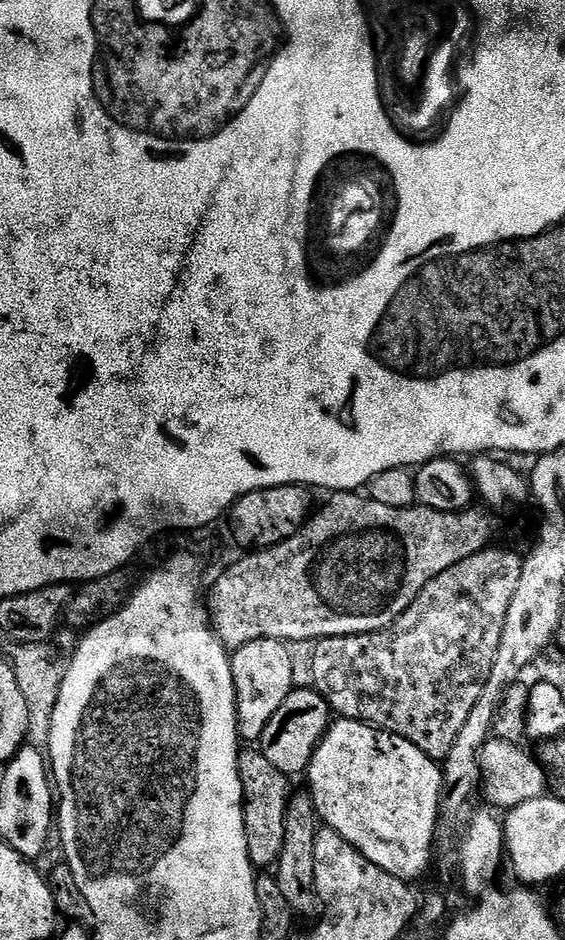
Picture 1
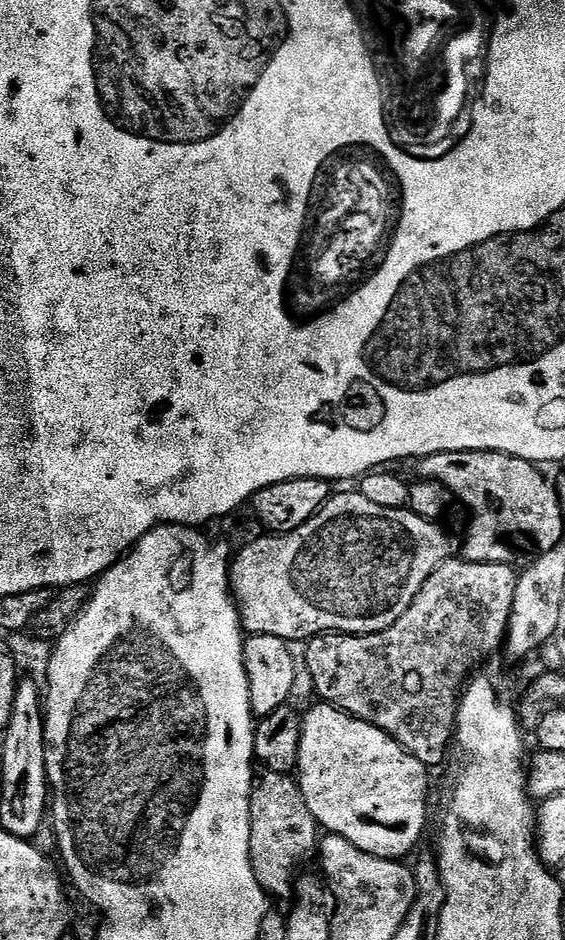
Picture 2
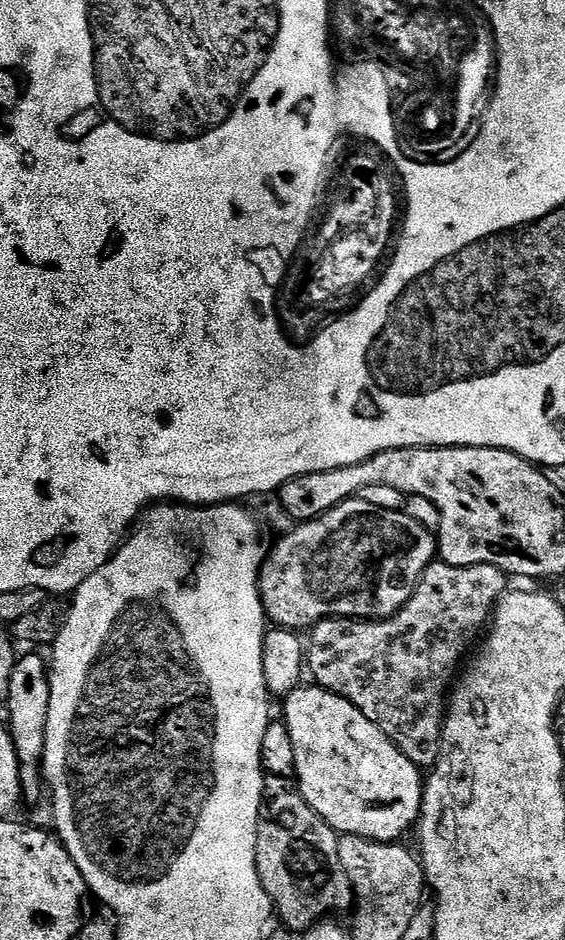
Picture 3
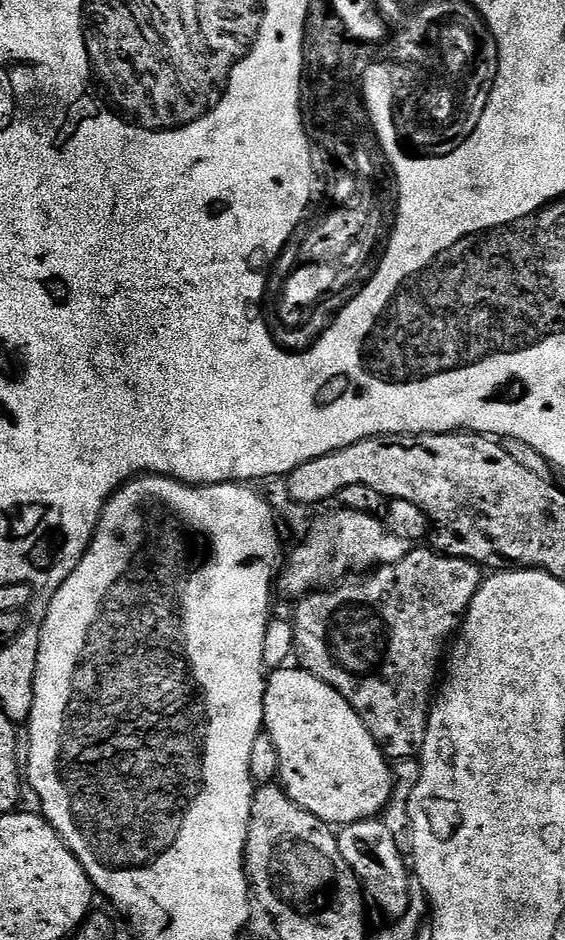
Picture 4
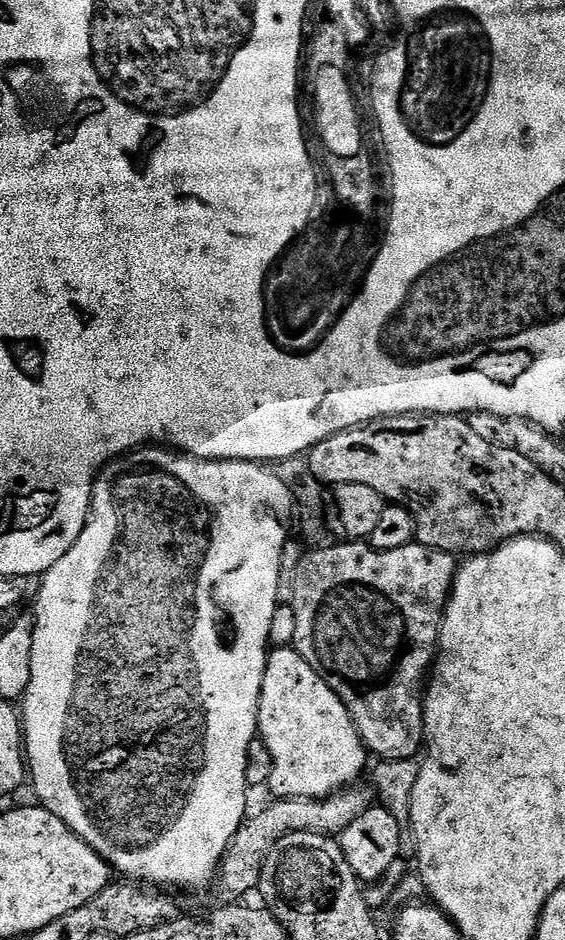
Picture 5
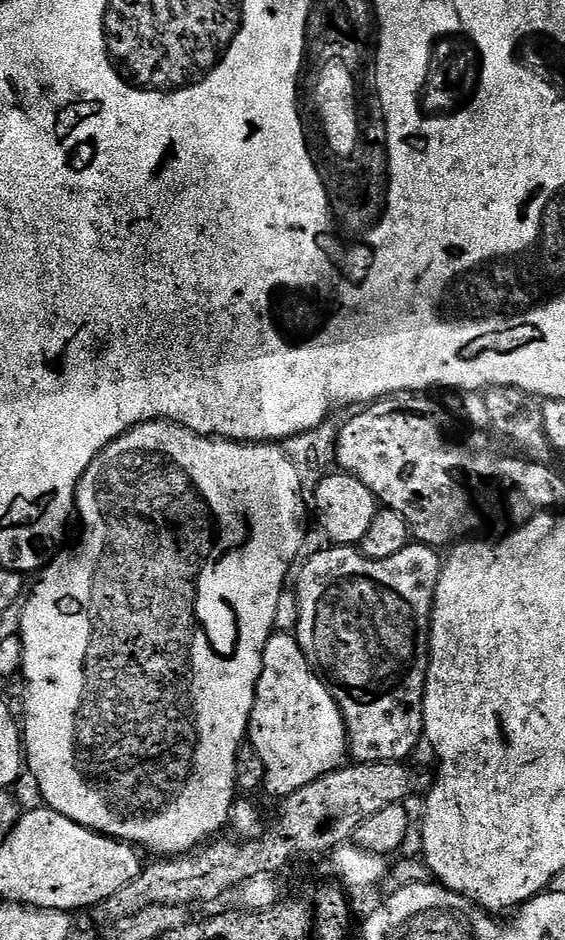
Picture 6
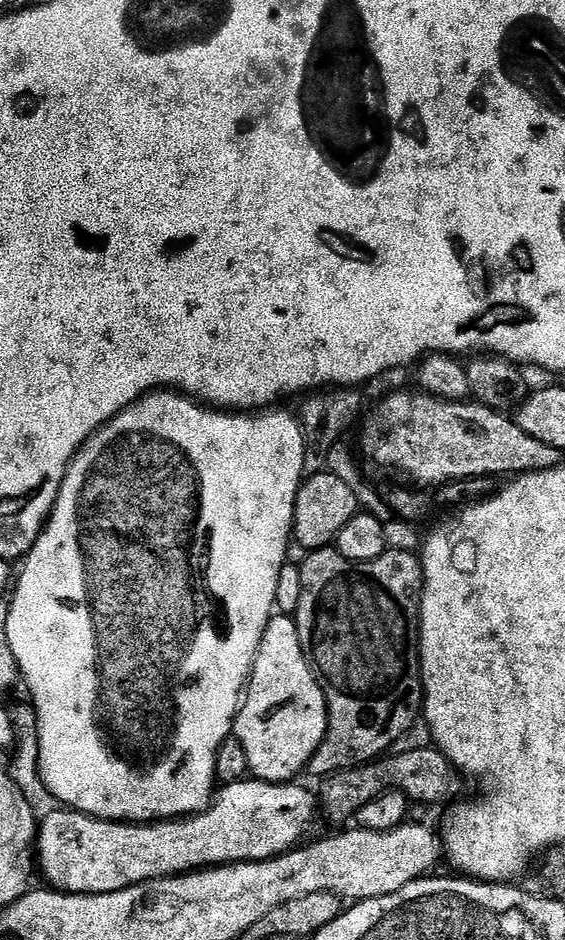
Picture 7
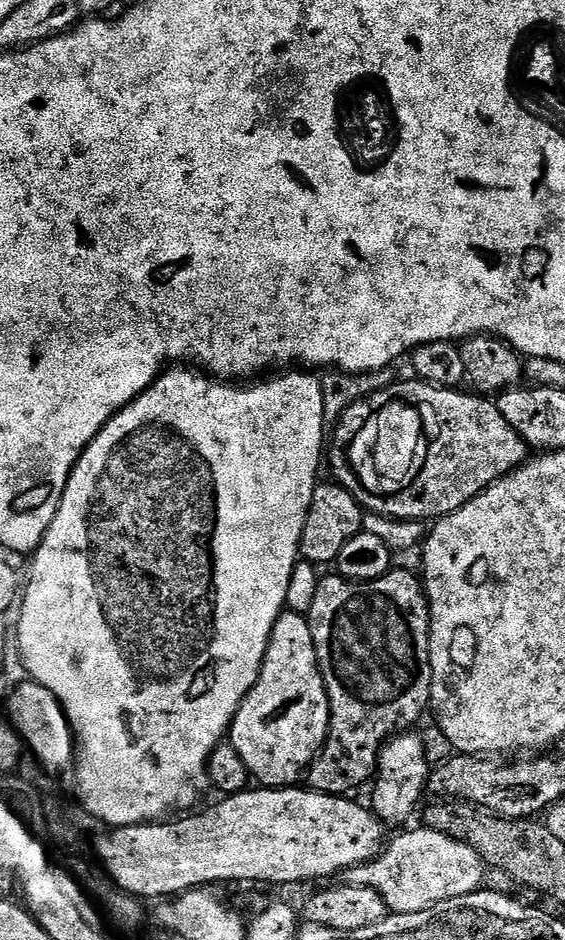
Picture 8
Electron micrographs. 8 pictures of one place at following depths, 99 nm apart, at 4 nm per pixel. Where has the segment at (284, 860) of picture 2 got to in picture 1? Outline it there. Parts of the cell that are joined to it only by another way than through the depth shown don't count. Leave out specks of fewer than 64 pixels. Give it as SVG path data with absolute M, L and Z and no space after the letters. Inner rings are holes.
M248 746L240 753L240 777L244 791L244 829L246 830L246 846L248 857L252 859L252 867L257 870L268 870L276 864L282 854L282 846L286 838L286 818L288 802L294 795L290 778L282 774L282 770L267 760L259 747Z

